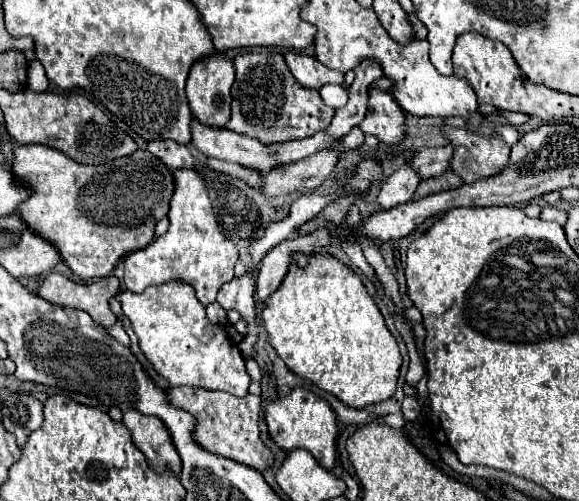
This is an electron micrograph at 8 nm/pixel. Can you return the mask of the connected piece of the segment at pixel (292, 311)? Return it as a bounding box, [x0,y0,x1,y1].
[261,255,401,409]

